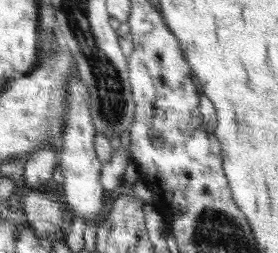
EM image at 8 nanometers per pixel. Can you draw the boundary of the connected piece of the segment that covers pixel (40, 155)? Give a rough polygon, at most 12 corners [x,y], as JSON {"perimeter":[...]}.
{"perimeter":[[53,146],[29,154],[24,187],[42,191],[57,167]]}

